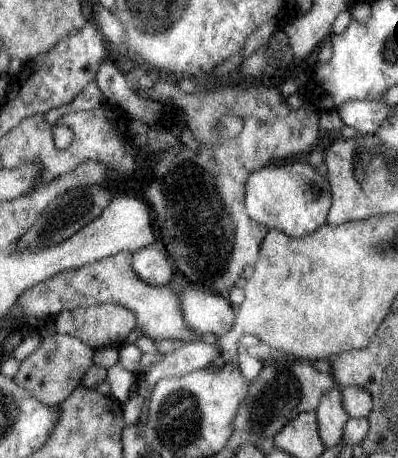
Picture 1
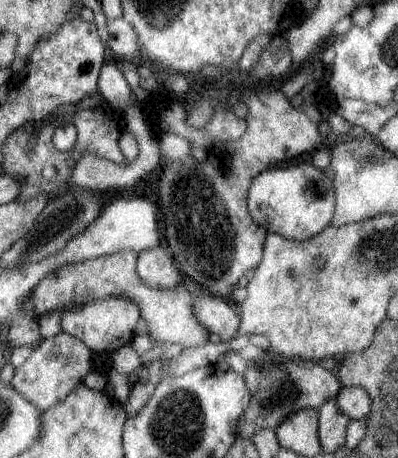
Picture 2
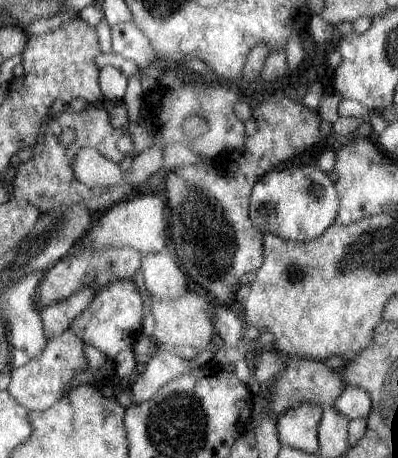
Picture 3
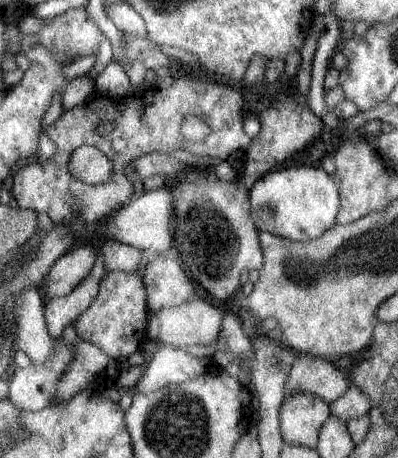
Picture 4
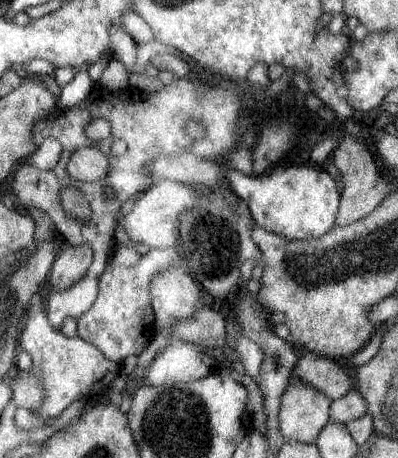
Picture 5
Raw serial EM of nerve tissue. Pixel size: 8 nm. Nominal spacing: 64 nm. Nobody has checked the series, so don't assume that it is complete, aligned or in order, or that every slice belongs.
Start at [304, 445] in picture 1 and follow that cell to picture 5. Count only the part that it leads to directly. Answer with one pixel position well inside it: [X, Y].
[303, 412]

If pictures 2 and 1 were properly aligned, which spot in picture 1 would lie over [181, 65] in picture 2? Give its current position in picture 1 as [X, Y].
[181, 65]

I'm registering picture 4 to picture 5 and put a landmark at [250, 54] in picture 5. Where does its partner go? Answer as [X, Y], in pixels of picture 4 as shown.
[250, 54]

